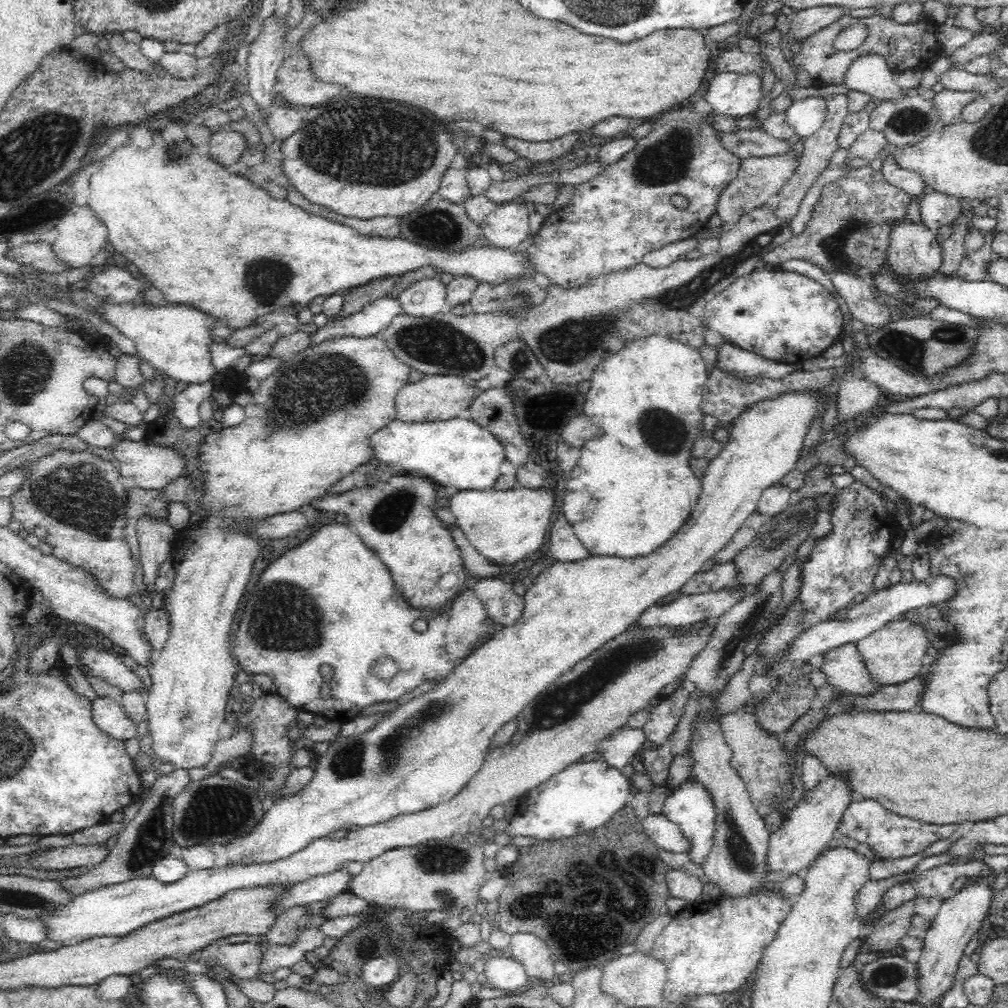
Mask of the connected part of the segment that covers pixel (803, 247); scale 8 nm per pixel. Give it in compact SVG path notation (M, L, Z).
M865 163L856 164L846 176L822 188L806 228L800 234L793 235L788 242L773 248L755 268L772 268L787 260L798 259L806 263L814 263L826 273L842 272L842 274L861 276L867 280L872 279L876 272L882 272L882 268L886 268L892 232L897 225L908 221L906 216L911 201L912 198L908 194L890 185L880 171L873 171L871 166Z

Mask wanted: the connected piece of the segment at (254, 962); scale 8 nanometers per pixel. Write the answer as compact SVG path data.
M242 942L221 946L217 958L219 966L234 977L255 979L260 973L262 952L258 942Z

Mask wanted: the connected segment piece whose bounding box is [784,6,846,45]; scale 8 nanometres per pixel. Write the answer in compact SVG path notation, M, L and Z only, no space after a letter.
M816 6L801 10L790 17L790 28L784 42L790 45L801 42L845 13L846 10L840 6Z

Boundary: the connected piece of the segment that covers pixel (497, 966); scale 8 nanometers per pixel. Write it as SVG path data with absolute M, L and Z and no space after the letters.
M507 952L489 958L483 972L492 988L496 990L520 990L531 982L522 963Z

